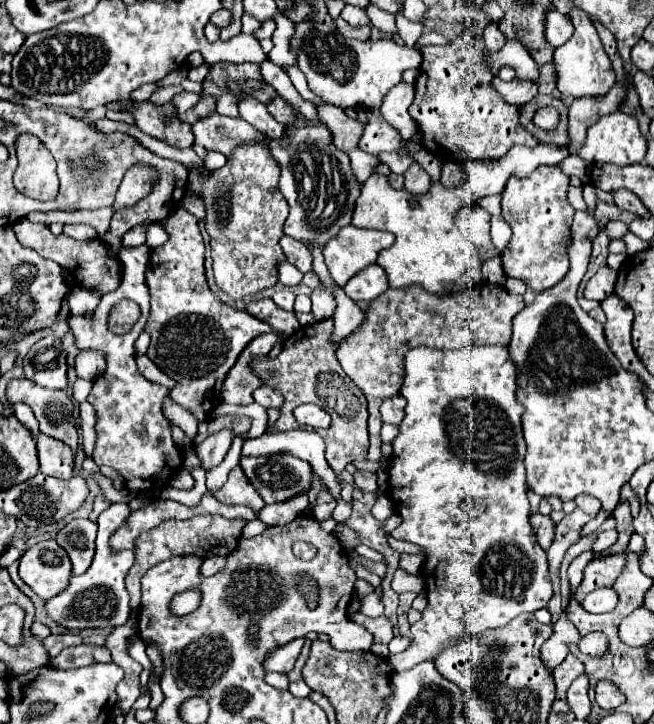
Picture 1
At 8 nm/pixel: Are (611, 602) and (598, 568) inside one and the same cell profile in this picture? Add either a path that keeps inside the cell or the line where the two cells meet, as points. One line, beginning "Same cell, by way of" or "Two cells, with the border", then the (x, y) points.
Two cells, with the border (582, 603), (584, 601), (584, 598), (590, 592), (596, 590), (596, 588), (613, 587)

